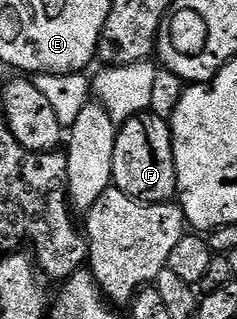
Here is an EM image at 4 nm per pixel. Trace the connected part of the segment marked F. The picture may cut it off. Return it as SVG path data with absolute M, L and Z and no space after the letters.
M145 113L119 124L114 141L112 182L139 203L166 203L177 198L176 166L172 152L172 129L167 118Z

